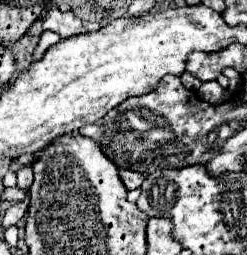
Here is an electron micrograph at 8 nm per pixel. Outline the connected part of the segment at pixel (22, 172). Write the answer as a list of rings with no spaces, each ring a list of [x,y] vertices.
[[[28,164],[28,166],[20,168],[20,170],[16,172],[16,176],[18,176],[18,186],[20,186],[20,188],[28,188],[28,186],[32,184],[32,180],[34,180],[34,174],[32,174],[32,164]]]

